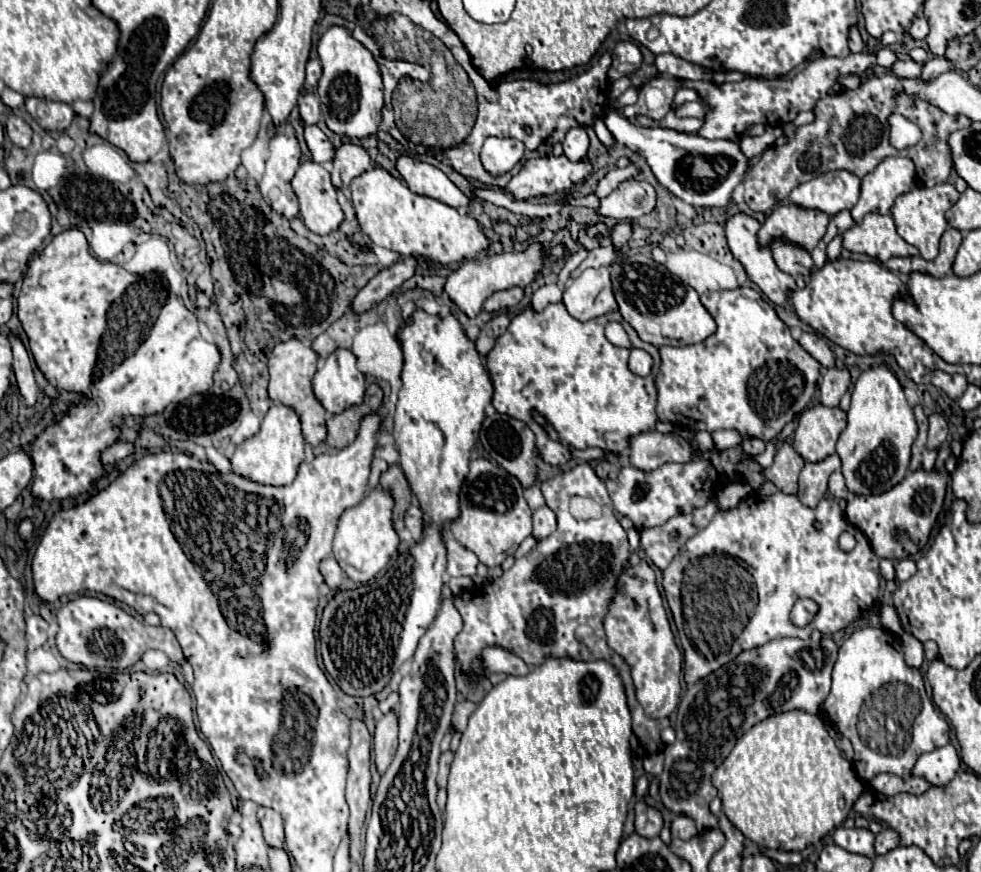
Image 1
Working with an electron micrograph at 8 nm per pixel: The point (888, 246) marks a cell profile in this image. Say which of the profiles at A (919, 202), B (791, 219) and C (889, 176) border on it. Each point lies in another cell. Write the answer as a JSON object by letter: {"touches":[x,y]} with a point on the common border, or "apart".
{"A":{"touches":[901,236]},"B":"apart","C":{"touches":[872,212]}}

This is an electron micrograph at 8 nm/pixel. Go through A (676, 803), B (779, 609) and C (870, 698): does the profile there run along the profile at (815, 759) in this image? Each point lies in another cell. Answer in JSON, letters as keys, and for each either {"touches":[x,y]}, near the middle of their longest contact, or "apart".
{"A":{"touches":[748,730]},"B":"apart","C":{"touches":[858,776]}}

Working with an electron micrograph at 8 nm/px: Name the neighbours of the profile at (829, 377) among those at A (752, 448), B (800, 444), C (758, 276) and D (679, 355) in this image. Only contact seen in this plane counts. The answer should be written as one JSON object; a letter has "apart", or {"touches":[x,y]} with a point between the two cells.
{"A":"apart","B":{"touches":[828,406]},"C":"apart","D":{"touches":[820,376]}}

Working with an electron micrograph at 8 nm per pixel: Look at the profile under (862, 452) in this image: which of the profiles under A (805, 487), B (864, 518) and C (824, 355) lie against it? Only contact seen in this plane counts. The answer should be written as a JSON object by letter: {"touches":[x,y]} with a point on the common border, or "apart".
{"A":{"touches":[839,459]},"B":{"touches":[883,492]},"C":"apart"}

